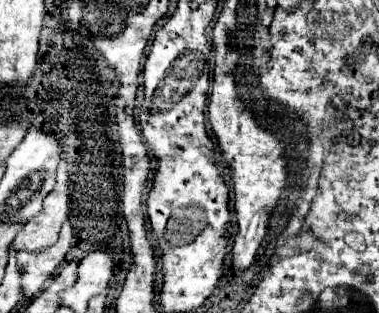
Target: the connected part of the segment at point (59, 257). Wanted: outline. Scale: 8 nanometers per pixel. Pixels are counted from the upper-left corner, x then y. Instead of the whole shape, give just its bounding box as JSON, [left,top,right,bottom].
[17,221,75,297]

